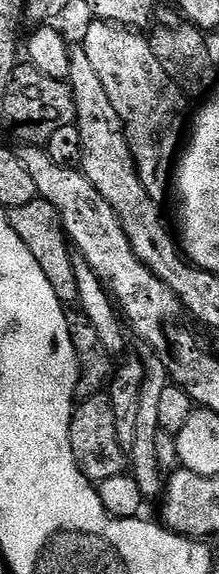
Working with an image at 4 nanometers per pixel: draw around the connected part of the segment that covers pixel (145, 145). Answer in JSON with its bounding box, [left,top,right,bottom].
[82,19,186,202]

